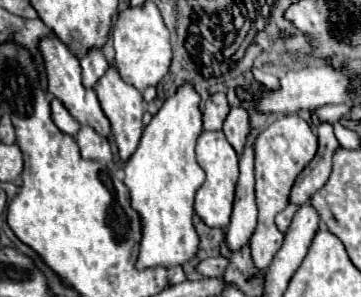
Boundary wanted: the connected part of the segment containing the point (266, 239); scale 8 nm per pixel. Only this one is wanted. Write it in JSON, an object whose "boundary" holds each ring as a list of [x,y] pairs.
{"boundary":[[[288,115],[282,117],[256,137],[254,143],[254,155],[256,155],[256,205],[258,205],[258,225],[256,231],[250,237],[250,249],[252,249],[252,259],[258,269],[268,269],[270,261],[278,253],[284,241],[284,233],[278,231],[274,217],[286,209],[290,189],[298,177],[298,173],[312,161],[312,157],[318,151],[318,137],[310,129],[310,125],[298,117],[298,115]]]}

